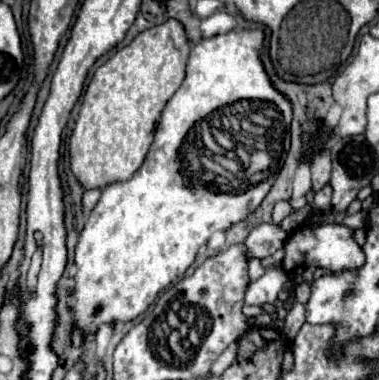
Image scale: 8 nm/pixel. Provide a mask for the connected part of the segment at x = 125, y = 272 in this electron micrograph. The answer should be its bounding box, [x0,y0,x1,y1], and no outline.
[72,28,292,338]

